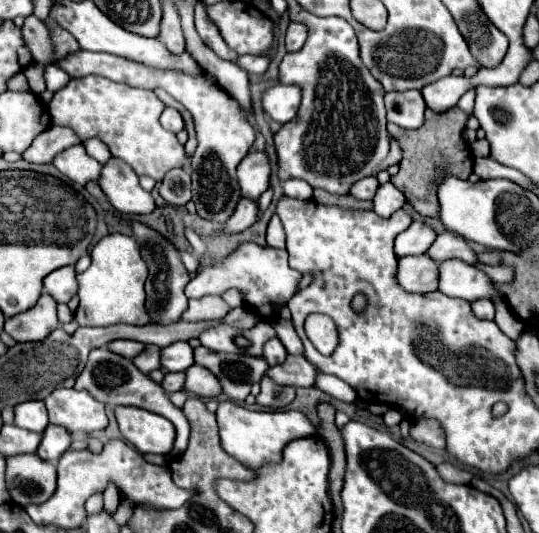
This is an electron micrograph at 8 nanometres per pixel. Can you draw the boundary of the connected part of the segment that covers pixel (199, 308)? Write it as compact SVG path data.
M208 295L200 299L190 299L188 309L181 319L187 322L216 321L216 319L222 319L228 311L230 307L222 301L222 297Z

